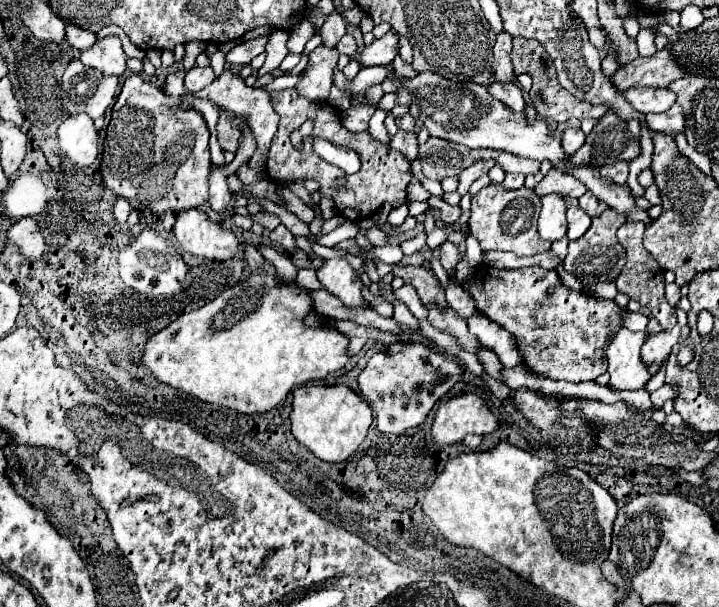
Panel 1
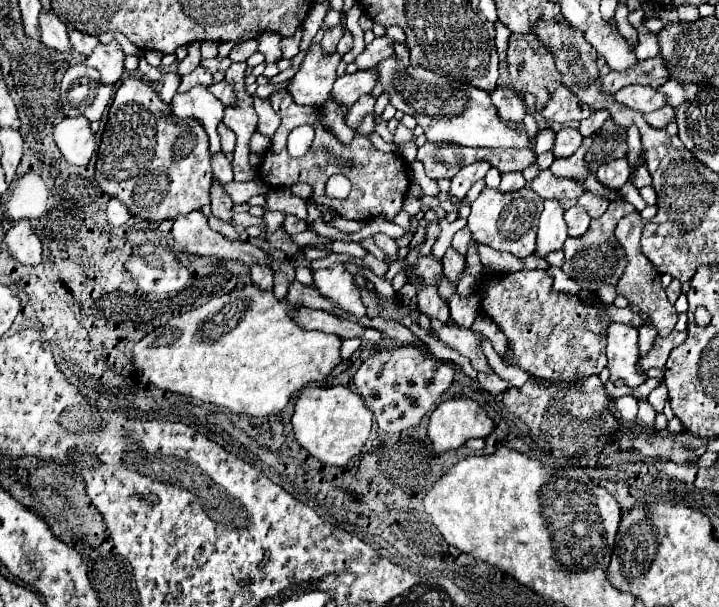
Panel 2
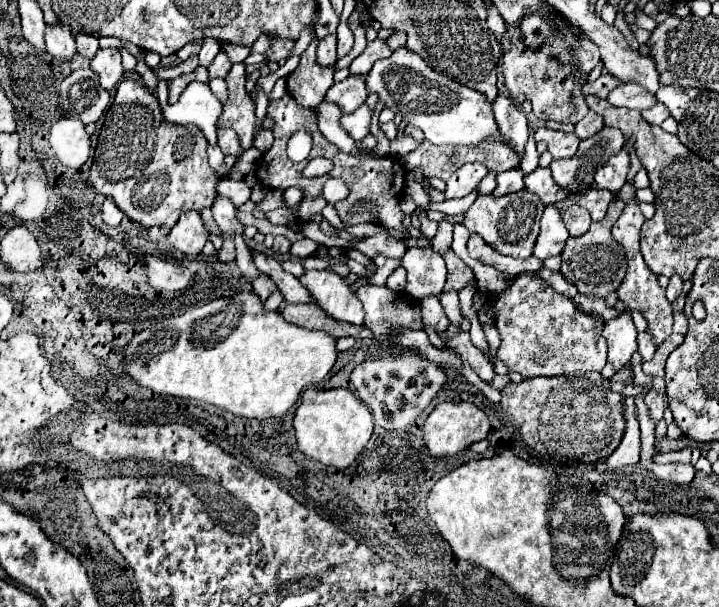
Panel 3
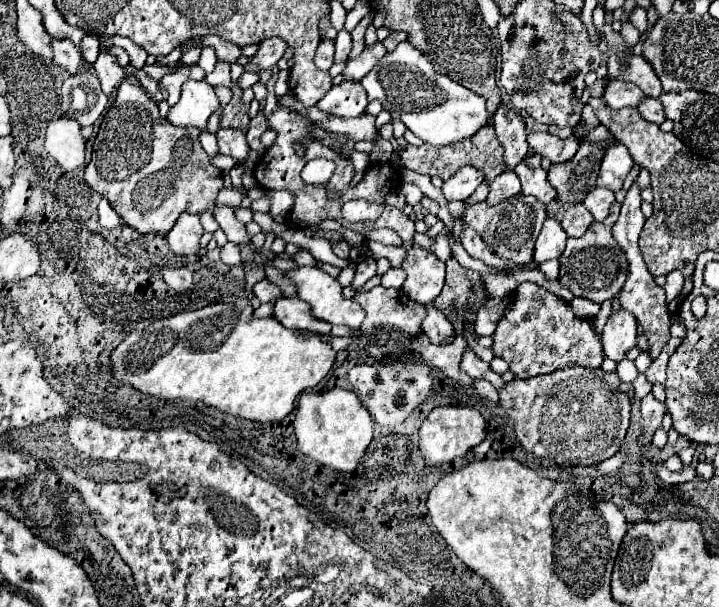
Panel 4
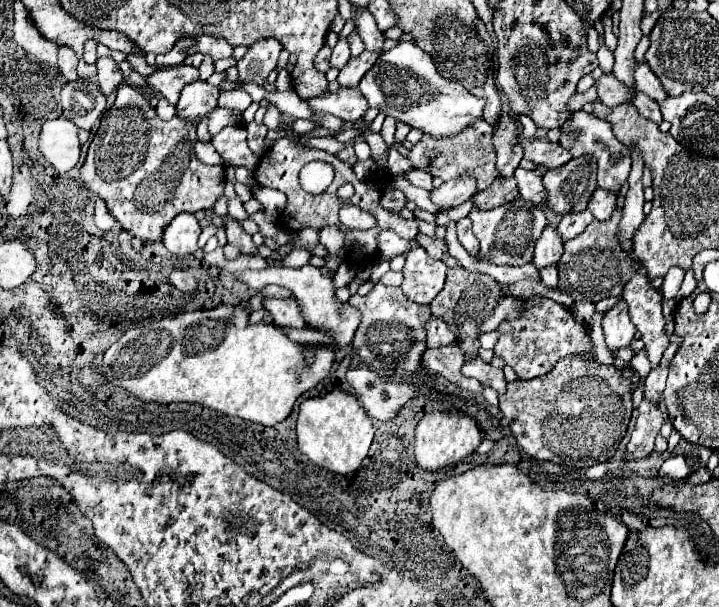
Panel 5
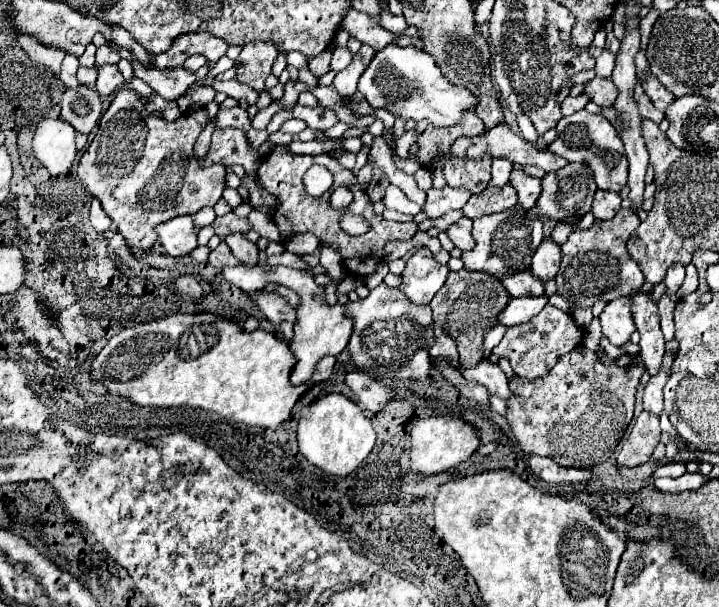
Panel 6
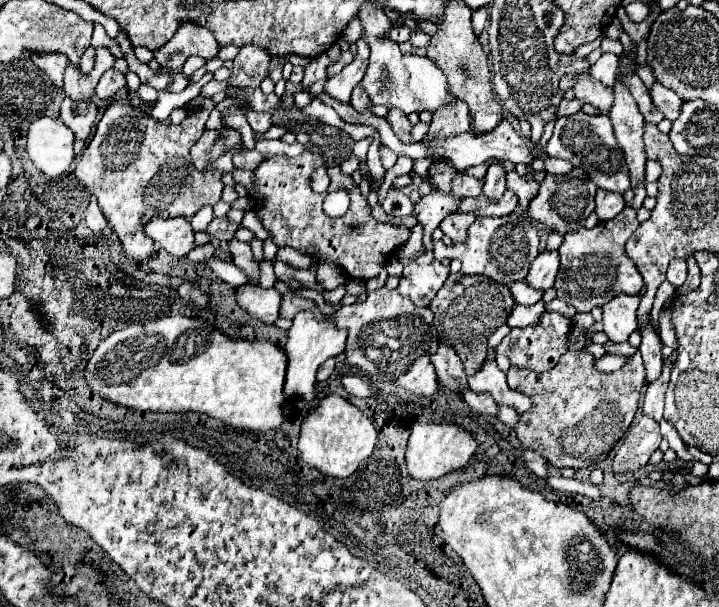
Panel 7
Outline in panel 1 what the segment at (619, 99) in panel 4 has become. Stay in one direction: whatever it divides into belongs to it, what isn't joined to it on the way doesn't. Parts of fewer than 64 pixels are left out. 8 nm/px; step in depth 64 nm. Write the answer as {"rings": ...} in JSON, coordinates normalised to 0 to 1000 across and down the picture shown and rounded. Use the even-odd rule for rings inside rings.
{"rings":[[[879,142],[865,152],[865,158],[893,188],[901,185],[924,185],[940,168],[940,155],[924,148],[924,145],[896,145],[896,142]]]}

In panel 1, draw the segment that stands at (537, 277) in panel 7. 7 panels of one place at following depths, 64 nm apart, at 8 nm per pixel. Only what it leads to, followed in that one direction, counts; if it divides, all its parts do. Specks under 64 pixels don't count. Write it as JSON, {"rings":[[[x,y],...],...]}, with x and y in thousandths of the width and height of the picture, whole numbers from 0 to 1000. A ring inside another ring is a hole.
{"rings":[[[776,320],[754,323],[754,349],[748,359],[748,386],[759,399],[776,399],[787,389],[787,336]]]}

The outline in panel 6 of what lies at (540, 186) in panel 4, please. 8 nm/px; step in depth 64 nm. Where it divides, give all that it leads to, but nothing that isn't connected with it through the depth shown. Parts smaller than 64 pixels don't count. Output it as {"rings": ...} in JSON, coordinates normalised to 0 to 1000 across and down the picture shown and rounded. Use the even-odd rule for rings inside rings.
{"rings":[[[715,277],[709,287],[709,306],[720,316],[720,333],[734,346],[745,336],[745,326],[751,323],[751,297],[743,290],[729,287],[726,280]]]}

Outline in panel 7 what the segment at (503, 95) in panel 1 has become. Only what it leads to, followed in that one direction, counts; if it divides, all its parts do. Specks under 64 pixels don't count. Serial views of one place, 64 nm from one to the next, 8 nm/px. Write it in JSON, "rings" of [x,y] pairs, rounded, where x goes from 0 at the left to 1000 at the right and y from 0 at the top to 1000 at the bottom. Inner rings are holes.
{"rings":[[[682,270],[676,293],[673,293],[673,310],[670,310],[670,316],[676,320],[676,326],[682,333],[690,333],[690,329],[698,326],[701,313],[704,313],[701,287],[704,287],[704,280],[695,270]]]}

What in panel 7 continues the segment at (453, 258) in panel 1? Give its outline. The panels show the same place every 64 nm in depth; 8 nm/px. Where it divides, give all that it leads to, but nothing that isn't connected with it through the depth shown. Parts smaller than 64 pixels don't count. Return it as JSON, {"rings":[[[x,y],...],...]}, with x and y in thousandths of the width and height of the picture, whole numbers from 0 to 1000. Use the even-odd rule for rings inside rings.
{"rings":[[[643,448],[626,451],[618,471],[609,478],[606,491],[598,498],[598,511],[604,514],[604,537],[609,544],[609,557],[620,570],[631,570],[634,583],[643,590],[648,619],[656,619],[668,610],[679,586],[679,554],[704,534],[715,501],[718,498],[712,481],[704,471],[695,471],[682,458],[645,455]]]}

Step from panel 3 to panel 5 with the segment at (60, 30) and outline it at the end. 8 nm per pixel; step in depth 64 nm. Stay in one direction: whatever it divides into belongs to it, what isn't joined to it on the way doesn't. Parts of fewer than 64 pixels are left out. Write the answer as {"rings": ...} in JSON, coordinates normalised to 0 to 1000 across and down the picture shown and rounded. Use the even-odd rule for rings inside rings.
{"rings":[[[92,76],[83,79],[83,89],[81,89],[81,112],[83,112],[83,122],[97,135],[97,132],[108,132],[106,125],[106,109],[108,109],[108,92],[103,89],[103,82],[95,82]]]}

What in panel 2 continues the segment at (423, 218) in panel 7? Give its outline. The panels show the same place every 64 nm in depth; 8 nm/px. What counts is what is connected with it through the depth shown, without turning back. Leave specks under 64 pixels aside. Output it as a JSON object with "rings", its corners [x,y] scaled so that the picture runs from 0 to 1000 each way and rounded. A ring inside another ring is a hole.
{"rings":[[[659,267],[659,270],[645,273],[645,277],[629,293],[623,323],[629,323],[629,326],[645,326],[648,316],[651,316],[665,297],[670,297],[679,280],[682,280],[679,267]]]}

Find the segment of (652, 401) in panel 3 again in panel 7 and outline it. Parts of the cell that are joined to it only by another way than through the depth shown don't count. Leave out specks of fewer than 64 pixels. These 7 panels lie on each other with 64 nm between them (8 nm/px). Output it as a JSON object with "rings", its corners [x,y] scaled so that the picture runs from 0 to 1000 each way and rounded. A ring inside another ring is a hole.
{"rings":[[[893,685],[882,708],[873,708],[871,725],[865,725],[857,738],[851,774],[854,781],[865,778],[885,778],[901,764],[907,745],[918,735],[921,718],[915,712],[915,699],[907,689]]]}

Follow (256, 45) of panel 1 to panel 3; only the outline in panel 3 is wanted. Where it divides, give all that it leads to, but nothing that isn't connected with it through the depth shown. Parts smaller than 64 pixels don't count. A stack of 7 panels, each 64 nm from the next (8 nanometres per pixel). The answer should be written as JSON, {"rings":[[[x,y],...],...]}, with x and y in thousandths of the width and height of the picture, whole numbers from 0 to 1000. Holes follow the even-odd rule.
{"rings":[[[320,69],[306,72],[306,82],[320,96],[320,102],[337,102],[348,89],[345,76],[331,76],[331,72],[320,72]]]}

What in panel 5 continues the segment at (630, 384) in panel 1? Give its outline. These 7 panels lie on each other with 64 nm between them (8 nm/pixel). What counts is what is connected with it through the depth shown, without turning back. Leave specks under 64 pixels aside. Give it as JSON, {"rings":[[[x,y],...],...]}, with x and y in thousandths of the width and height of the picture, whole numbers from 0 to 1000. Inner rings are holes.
{"rings":[[[862,494],[854,507],[843,511],[843,517],[837,524],[837,540],[840,540],[840,554],[843,554],[843,570],[848,577],[868,573],[879,563],[885,537],[879,534],[879,527],[873,521],[873,504],[868,494]]]}

